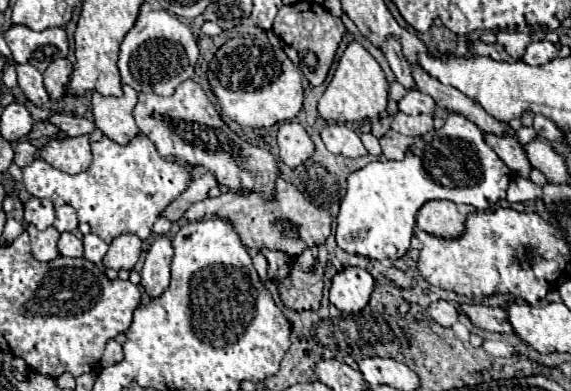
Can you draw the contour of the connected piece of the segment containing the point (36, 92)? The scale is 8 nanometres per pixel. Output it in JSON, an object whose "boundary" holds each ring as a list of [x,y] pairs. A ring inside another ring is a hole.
{"boundary":[[[17,65],[17,81],[25,97],[37,107],[49,101],[49,95],[43,87],[43,75],[33,65]]]}

